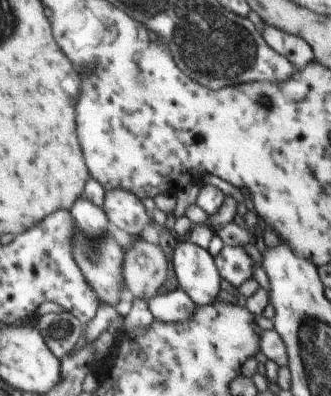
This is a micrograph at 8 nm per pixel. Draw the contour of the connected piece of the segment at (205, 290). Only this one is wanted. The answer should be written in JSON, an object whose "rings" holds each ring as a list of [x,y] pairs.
{"rings":[[[178,239],[173,265],[178,287],[190,296],[196,306],[214,303],[221,290],[222,276],[208,250],[188,239]]]}

